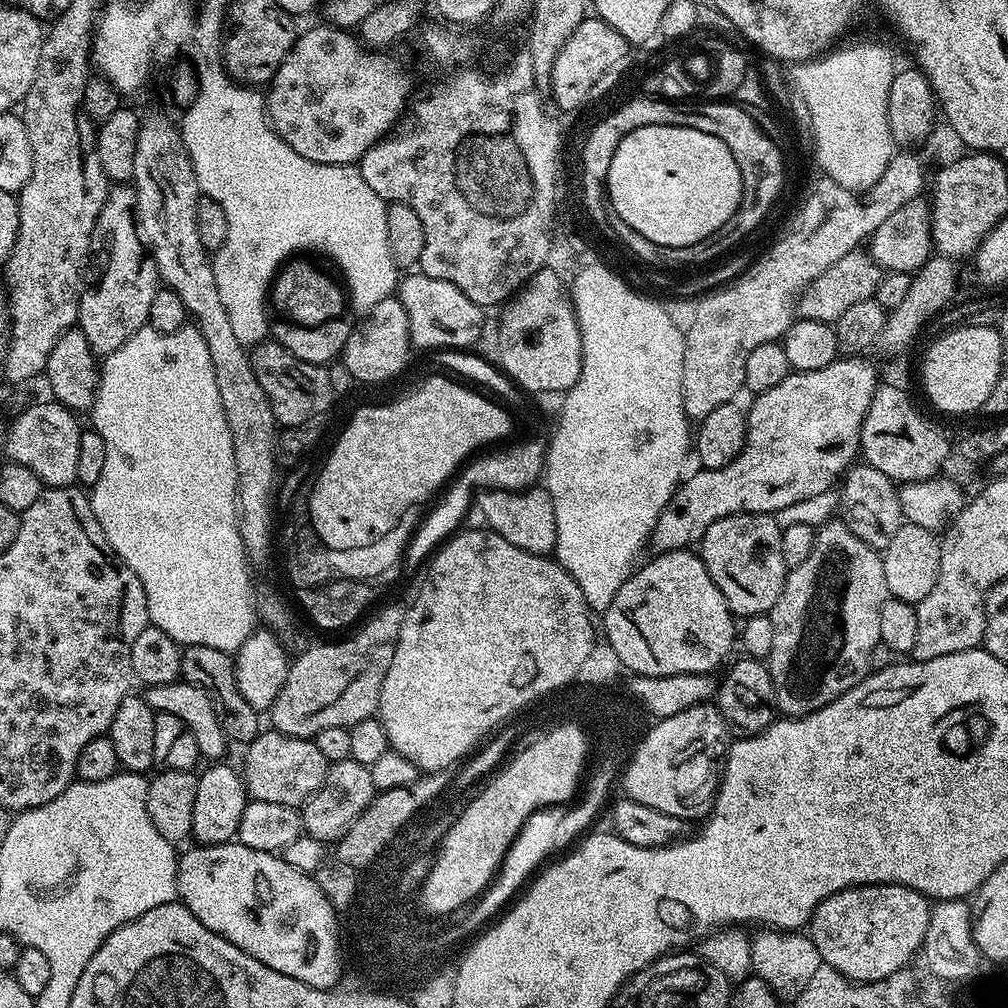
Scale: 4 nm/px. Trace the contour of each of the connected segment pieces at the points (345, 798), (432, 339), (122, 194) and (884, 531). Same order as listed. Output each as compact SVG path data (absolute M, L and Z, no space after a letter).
M354 759L337 760L331 765L324 779L324 785L302 805L302 828L307 835L325 846L335 845L354 826L354 822L370 806L377 794L372 781L372 770L367 764Z
M423 274L408 276L399 281L398 298L408 315L410 338L413 349L436 348L435 350L468 350L484 328L485 309L479 308L458 286L442 282L442 278L430 278Z
M124 182L109 187L106 202L96 219L96 236L99 247L100 244L104 247L104 273L100 276L100 285L93 292L84 290L80 293L78 327L86 334L86 342L90 342L97 357L103 358L118 350L126 338L145 328L150 302L154 302L158 287L155 267L140 268L144 260L146 264L146 248L136 219L135 187Z
M856 464L849 467L841 486L840 516L844 524L867 545L882 552L904 522L897 485L872 466Z

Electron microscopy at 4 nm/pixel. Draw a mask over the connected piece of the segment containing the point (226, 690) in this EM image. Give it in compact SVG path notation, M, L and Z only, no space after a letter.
M187 645L180 653L180 674L188 684L198 686L198 690L206 693L206 698L214 702L218 722L222 730L228 735L229 741L240 743L240 746L247 746L249 742L260 735L262 731L261 713L254 711L250 702L242 698L242 690L238 690L236 681L236 665L233 657L222 650L214 650L214 646Z

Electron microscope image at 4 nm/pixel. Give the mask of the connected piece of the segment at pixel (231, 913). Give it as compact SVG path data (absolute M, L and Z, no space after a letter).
M229 842L227 844L201 844L192 846L188 853L179 857L176 865L176 891L182 903L189 908L214 934L226 938L238 950L250 954L250 958L258 958L262 966L270 966L270 970L278 970L278 974L286 974L290 978L298 978L298 982L306 982L306 986L314 986L325 990L332 990L337 987L340 980L340 926L341 921L338 919L336 907L328 900L328 896L319 886L315 875L298 870L290 866L290 862L284 860L283 855L275 852L263 852L262 850L250 850L250 846L239 842Z

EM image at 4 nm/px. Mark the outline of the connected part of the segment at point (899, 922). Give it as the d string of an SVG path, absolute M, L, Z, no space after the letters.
M860 884L856 888L847 888L841 892L835 892L830 898L826 898L814 910L812 919L810 921L810 937L811 940L818 948L823 963L829 964L840 975L844 975L846 979L855 981L857 984L878 982L879 979L886 979L888 976L894 974L900 969L907 969L912 963L912 955L919 953L924 946L924 939L926 938L926 930L930 922L930 914L932 908L930 907L929 897L922 895L921 892L916 892L912 888L907 888L901 884Z

